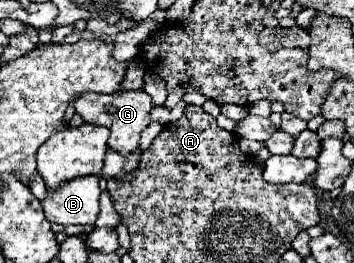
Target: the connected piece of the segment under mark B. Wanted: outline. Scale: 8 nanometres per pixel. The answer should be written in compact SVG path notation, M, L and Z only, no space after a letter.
M79 177L59 185L41 201L47 221L59 225L87 225L97 219L99 201L99 177Z

